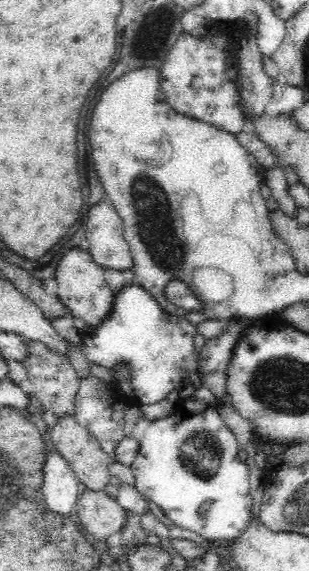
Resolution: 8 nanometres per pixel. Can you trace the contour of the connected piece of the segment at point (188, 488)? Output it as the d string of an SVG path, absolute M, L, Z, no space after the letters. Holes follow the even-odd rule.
M199 399L183 400L180 408L169 417L151 421L144 430L144 438L139 442L138 457L130 467L136 479L134 488L137 492L159 506L175 526L199 534L210 542L219 539L222 543L228 543L248 528L253 498L249 486L249 468L239 460L240 448L236 438L214 410L214 405ZM204 502L210 502L210 505L208 510L201 513L200 506Z

